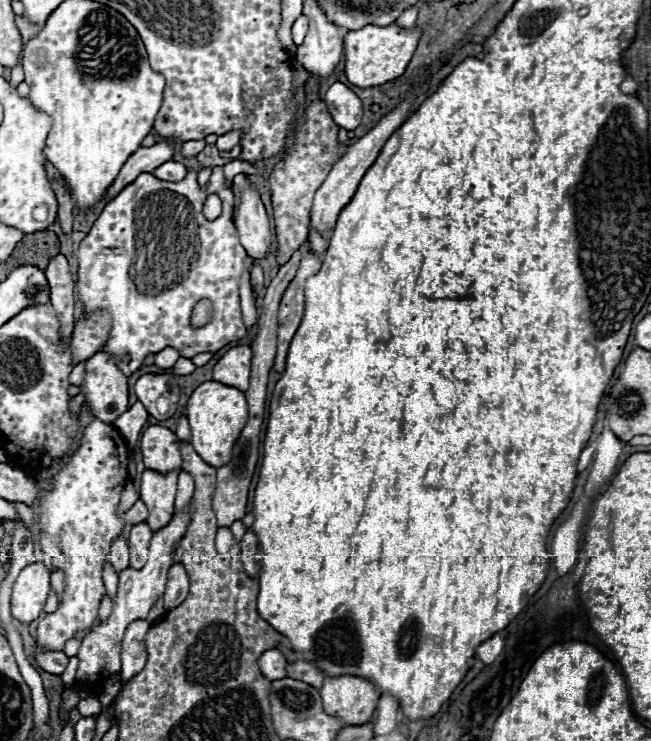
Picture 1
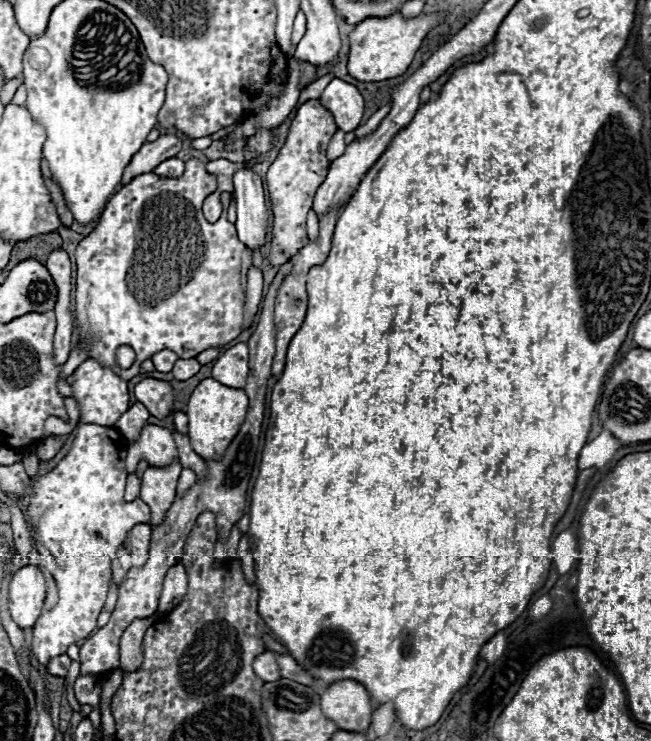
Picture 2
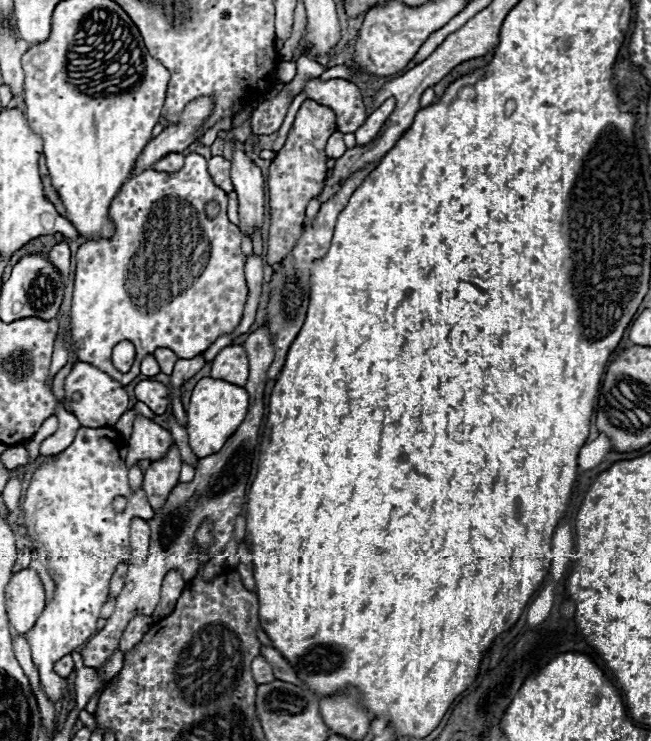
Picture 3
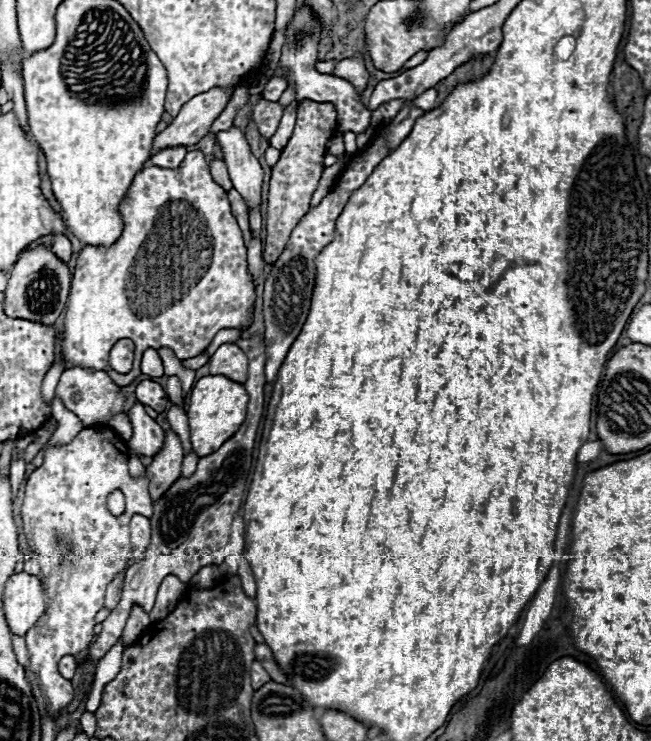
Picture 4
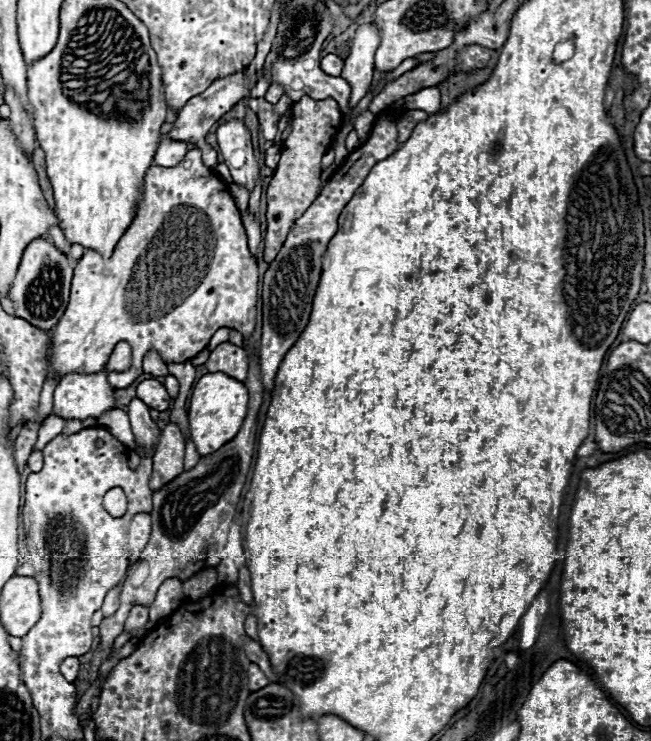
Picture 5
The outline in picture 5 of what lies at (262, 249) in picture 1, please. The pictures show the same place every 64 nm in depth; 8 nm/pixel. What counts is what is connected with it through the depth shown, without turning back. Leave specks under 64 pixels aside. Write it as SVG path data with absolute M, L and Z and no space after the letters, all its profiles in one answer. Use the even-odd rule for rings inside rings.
M232 118L218 126L218 146L234 182L254 188L258 176L272 176L273 169L260 170L252 152L252 136L244 120Z

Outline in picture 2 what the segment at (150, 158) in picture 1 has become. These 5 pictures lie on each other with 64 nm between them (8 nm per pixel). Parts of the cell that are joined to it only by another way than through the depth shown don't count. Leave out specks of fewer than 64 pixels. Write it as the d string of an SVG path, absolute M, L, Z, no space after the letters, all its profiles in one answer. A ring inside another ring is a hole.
M172 132L172 134L162 134L154 142L146 142L134 154L134 158L130 160L130 164L126 166L120 186L128 184L138 174L152 172L162 160L168 160L170 156L176 156L182 150L182 146L184 146L184 140L186 140L186 136L182 132Z

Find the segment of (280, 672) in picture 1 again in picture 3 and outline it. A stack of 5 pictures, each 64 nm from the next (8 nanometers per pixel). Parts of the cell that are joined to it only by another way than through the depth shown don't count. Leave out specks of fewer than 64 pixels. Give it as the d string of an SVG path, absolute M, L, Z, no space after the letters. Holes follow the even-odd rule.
M262 656L252 660L252 676L254 676L256 684L268 684L268 682L274 680L272 668L270 668L270 664Z

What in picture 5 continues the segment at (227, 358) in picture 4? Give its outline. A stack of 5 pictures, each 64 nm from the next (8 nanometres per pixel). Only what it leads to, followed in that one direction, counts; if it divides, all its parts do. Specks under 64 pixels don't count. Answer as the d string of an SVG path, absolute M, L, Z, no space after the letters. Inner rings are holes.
M222 342L216 350L212 350L206 360L206 368L210 372L226 372L228 376L244 382L248 374L248 354L232 342Z

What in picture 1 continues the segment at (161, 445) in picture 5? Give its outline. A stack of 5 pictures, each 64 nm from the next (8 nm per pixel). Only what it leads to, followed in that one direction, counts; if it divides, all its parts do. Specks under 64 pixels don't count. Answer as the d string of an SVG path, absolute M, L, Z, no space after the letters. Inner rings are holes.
M146 470L142 474L140 500L148 506L146 524L152 528L152 532L166 526L172 512L174 512L174 496L176 496L178 474L180 474L180 470L172 470L166 474Z

